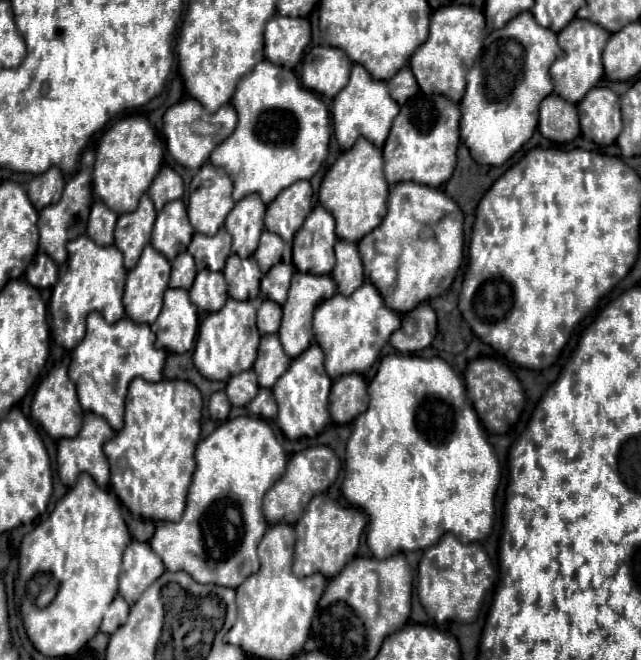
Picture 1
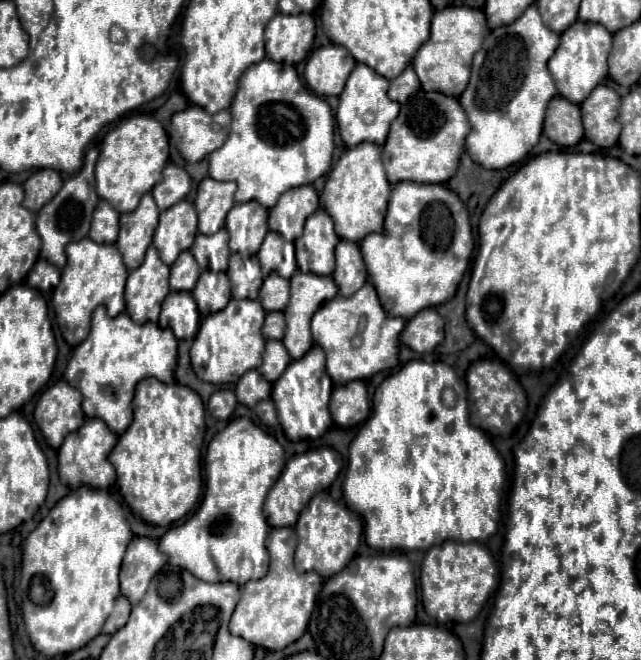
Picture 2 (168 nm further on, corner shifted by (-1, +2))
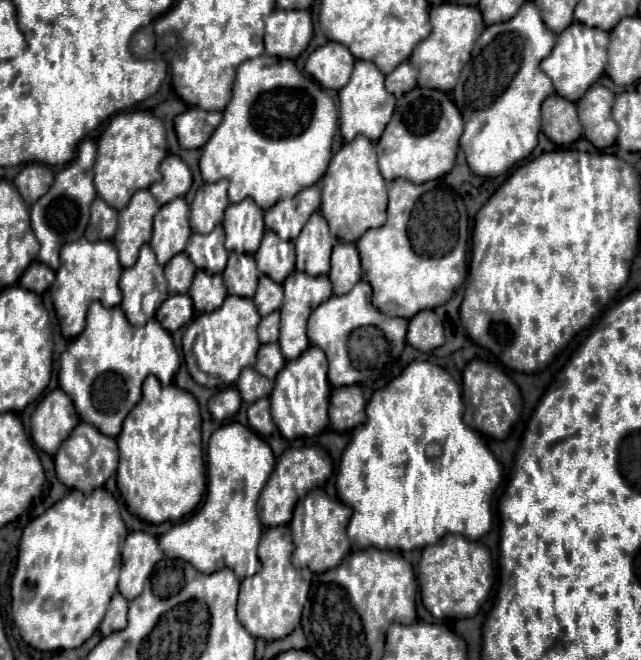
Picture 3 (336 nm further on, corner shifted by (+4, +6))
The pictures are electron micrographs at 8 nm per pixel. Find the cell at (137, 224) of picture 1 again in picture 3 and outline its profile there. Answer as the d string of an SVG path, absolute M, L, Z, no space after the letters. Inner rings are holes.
M138 190L126 208L118 212L118 232L114 246L120 256L120 264L130 268L138 260L140 246L152 236L152 218L160 210L160 204L148 190Z

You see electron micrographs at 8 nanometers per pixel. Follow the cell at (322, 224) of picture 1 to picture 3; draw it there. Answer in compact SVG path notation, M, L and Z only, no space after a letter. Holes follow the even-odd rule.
M314 212L300 236L296 238L296 268L310 274L322 276L330 270L330 252L334 246L334 236L328 232L326 220L320 212Z

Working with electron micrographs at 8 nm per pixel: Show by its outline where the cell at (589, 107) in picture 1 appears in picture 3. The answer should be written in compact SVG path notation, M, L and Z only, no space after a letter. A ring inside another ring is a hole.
M594 84L586 96L582 96L582 100L578 100L578 116L582 120L582 128L584 128L584 138L588 138L596 148L606 148L606 146L612 146L616 142L616 136L618 136L618 124L614 124L614 118L612 118L612 102L614 102L614 94L606 88L606 86L600 86L600 84Z

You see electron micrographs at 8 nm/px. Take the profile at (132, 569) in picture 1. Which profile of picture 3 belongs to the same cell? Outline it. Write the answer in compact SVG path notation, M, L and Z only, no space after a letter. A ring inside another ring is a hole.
M130 532L122 550L122 574L118 582L118 592L126 600L134 600L150 576L154 564L162 560L164 552L158 546L158 538L148 532Z

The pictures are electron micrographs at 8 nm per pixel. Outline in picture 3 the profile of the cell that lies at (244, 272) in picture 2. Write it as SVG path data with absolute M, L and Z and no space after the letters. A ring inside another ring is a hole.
M230 252L226 270L222 272L224 284L228 288L228 294L246 296L252 298L256 294L258 286L258 268L254 262L254 256L238 256L236 252Z

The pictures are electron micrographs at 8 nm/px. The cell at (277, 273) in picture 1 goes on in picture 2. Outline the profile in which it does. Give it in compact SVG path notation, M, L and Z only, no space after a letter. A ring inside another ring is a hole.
M269 274L261 286L259 302L267 312L279 312L287 306L289 300L289 280L281 278L279 274Z

